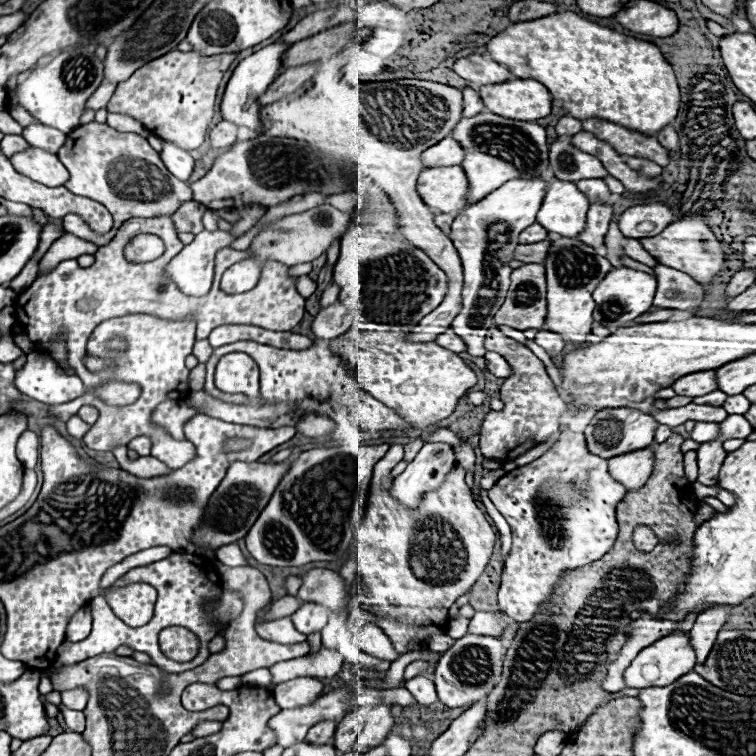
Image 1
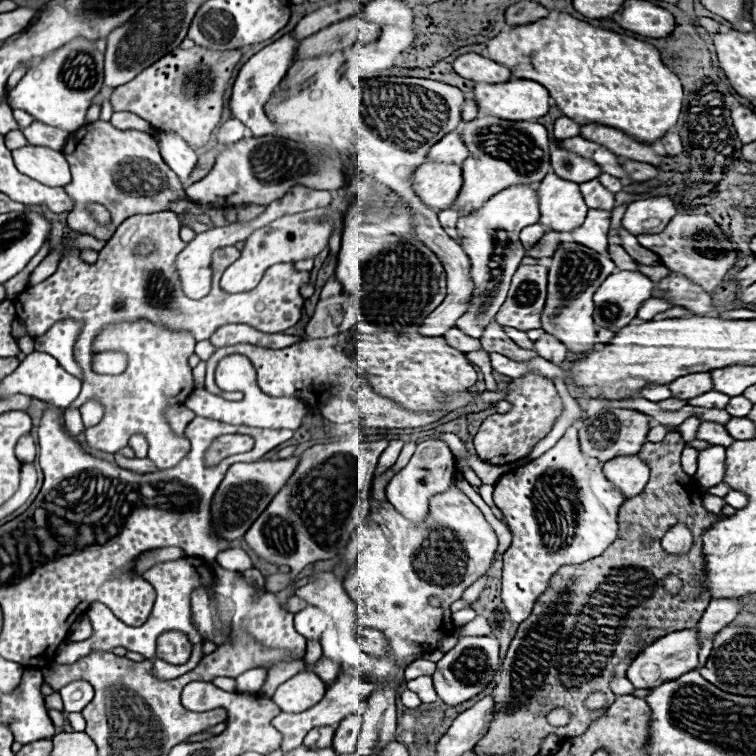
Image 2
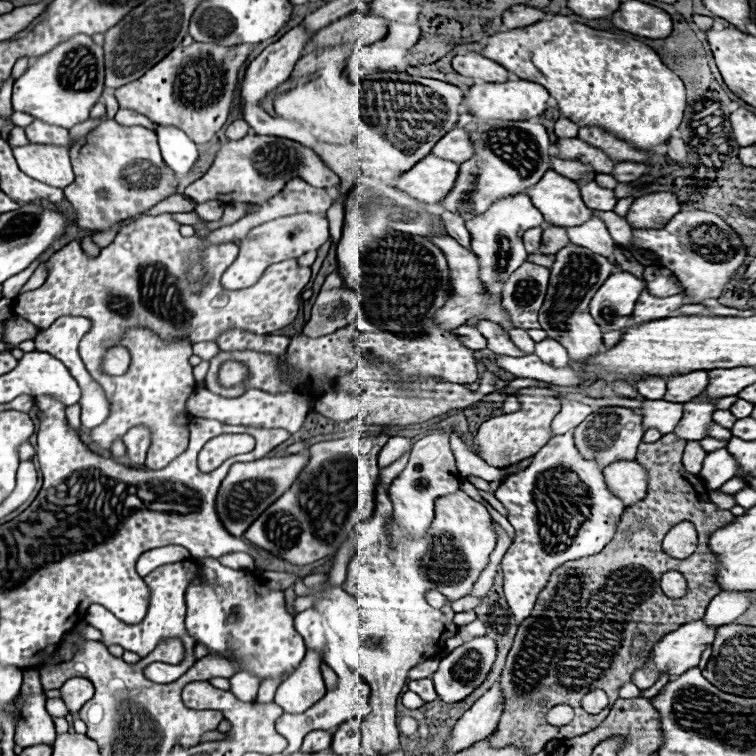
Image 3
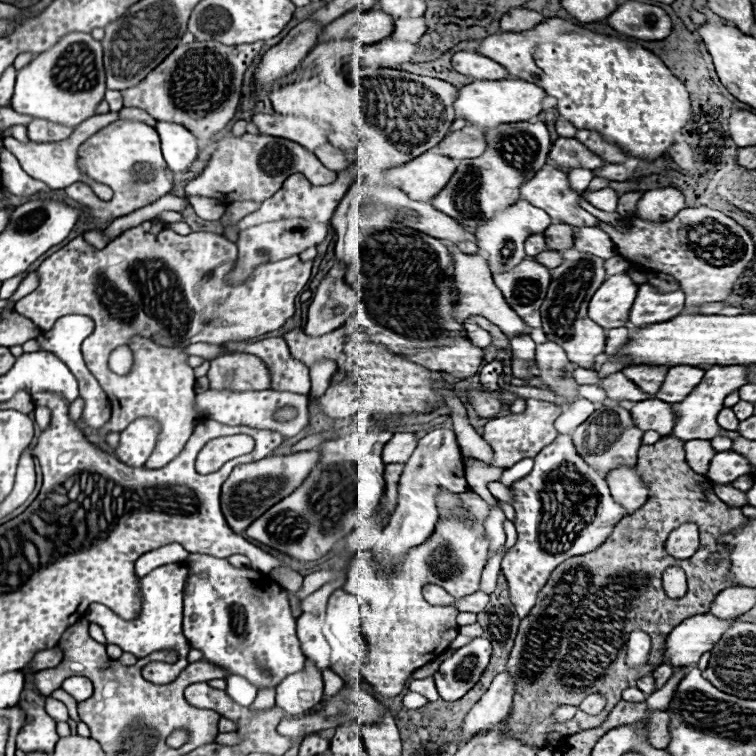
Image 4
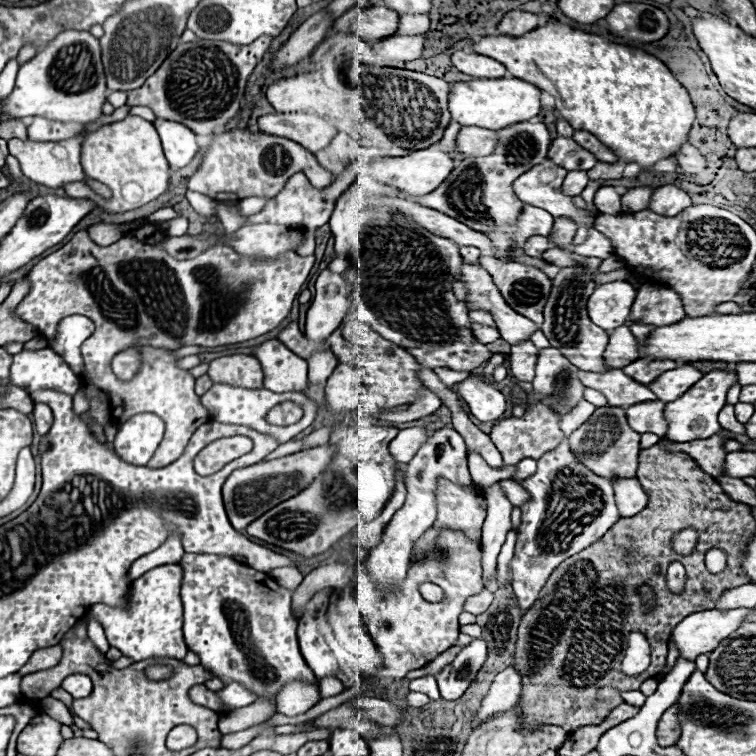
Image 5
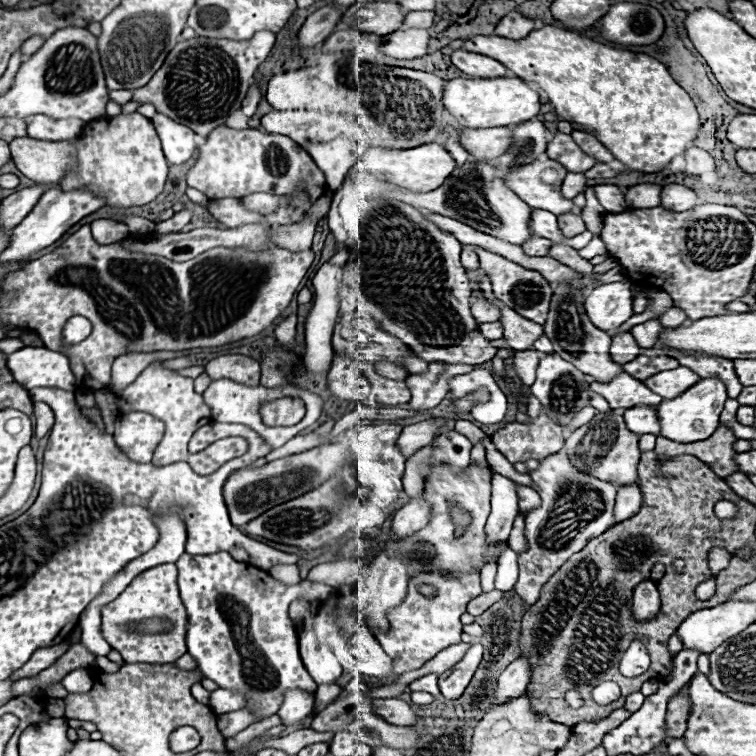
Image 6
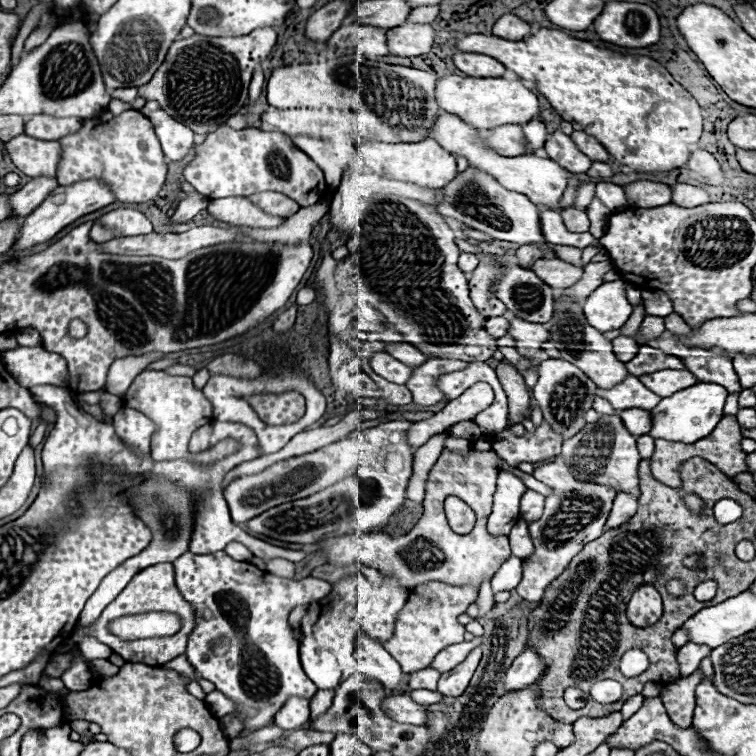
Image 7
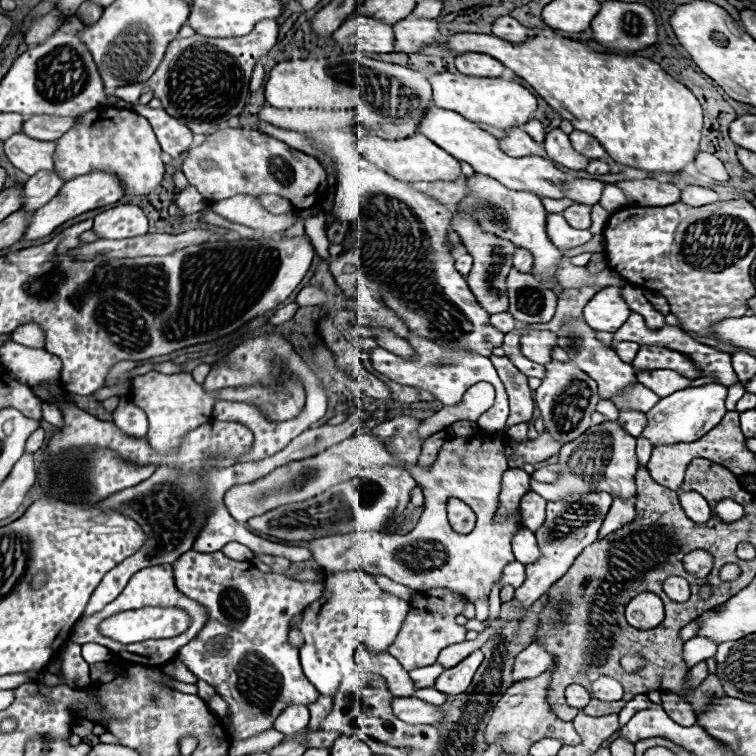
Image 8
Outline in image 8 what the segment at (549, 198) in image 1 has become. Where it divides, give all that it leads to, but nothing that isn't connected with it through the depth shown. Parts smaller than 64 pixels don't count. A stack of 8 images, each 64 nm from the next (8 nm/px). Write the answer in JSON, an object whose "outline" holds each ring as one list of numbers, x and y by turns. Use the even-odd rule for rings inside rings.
{"outline":[[432,106,420,126,418,132,428,136,434,144,438,144,440,148,444,148,448,154,456,156,456,160,460,162,468,162,476,172,486,174,494,180,498,180,500,184,504,184,510,190,528,190,532,194,536,194,538,198,564,198,564,190,562,186,570,180,574,180,572,174,562,172,552,160,548,158,540,158,540,156,522,156,522,158,512,158,506,156,500,148,498,148,498,140,488,134,486,130,478,128,474,122,466,120,464,116,460,116,458,112,450,112,450,110,442,110,438,106]]}

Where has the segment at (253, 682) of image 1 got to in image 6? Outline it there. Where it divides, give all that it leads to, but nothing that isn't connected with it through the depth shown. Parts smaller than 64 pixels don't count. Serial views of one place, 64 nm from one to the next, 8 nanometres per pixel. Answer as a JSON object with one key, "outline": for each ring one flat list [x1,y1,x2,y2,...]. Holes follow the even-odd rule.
{"outline":[[218,688,210,694,210,706,216,714,228,714,244,708,244,696,240,696,240,692,228,692]]}

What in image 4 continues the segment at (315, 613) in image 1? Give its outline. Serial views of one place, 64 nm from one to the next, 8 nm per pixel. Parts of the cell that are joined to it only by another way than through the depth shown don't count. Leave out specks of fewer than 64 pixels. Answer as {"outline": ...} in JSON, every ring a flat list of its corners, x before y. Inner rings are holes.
{"outline":[[302,612,302,616,298,616,296,620,296,626,304,654,316,662,318,670,330,668,330,646,322,634,320,616]]}

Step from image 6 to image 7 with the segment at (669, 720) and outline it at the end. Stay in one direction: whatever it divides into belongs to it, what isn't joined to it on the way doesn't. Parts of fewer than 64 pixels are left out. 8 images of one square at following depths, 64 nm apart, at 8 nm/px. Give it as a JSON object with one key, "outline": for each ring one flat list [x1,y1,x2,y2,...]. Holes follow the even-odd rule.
{"outline":[[696,670,692,676,663,688,660,696,670,720,680,728,690,728,694,714,694,688,702,680,702,672]]}

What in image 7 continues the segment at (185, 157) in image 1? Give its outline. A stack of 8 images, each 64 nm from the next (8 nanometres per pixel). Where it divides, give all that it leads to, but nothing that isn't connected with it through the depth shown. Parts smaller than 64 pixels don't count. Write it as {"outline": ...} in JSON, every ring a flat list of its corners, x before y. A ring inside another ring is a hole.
{"outline":[[162,110,152,112,148,118,154,124,156,134,162,142,164,156,170,162,180,162,184,156,188,156,190,148,194,146,194,132,188,126,176,122,172,116,168,116]]}

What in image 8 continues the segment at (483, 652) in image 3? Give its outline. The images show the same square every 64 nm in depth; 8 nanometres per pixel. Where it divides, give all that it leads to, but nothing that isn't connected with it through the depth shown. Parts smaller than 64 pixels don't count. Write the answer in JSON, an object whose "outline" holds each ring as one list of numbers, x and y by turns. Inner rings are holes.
{"outline":[[476,650,472,652,466,660,462,660,458,666,454,668,448,668,442,672,442,676,436,680,436,690,438,692,444,692,444,694,450,694,450,696,456,696,456,694,462,694,470,682,472,682,472,676,474,672,478,670,480,662,482,662,482,652]]}

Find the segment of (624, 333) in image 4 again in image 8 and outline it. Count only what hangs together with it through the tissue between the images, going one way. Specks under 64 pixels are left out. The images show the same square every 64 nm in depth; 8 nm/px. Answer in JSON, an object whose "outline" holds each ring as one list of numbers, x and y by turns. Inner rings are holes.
{"outline":[[622,342,622,344,616,344,616,346,614,346,616,354,618,354,624,362,628,362,628,364,630,364,630,360,636,356,638,348,640,348,640,346,634,344,634,342]]}

